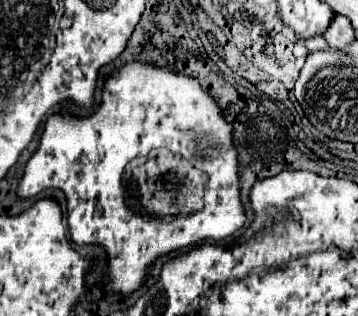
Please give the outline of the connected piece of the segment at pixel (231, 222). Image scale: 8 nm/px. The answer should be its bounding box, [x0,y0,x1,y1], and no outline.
[16,61,246,297]

